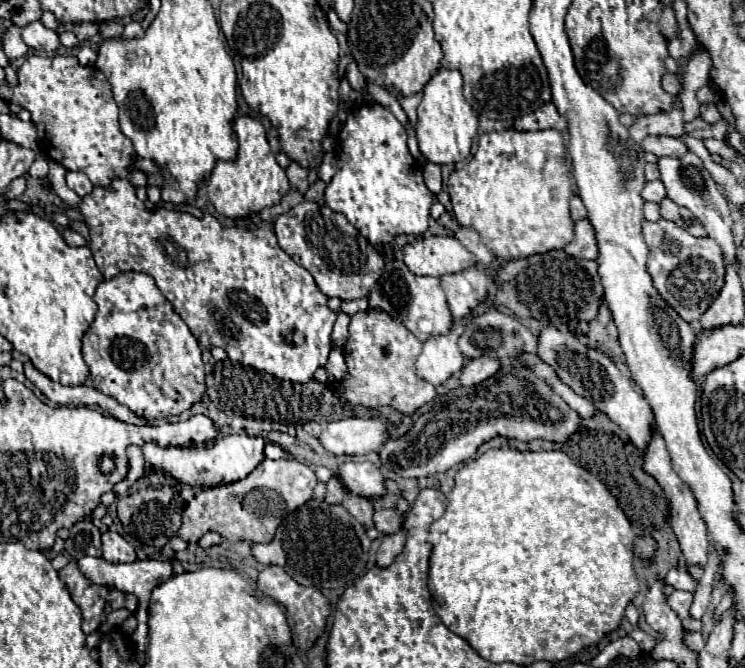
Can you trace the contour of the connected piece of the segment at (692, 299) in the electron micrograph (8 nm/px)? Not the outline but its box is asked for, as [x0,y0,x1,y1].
[642,219,724,323]

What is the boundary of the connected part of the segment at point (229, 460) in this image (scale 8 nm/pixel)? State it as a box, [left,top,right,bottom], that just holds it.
[142,435,264,487]

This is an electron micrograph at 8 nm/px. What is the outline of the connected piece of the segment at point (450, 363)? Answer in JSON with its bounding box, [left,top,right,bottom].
[416,331,464,385]

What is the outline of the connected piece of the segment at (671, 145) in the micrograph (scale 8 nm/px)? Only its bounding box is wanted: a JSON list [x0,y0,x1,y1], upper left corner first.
[642,137,686,157]

